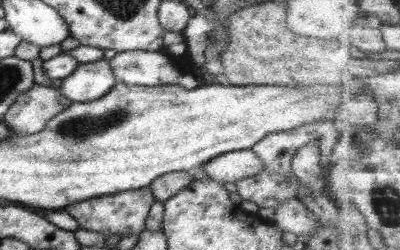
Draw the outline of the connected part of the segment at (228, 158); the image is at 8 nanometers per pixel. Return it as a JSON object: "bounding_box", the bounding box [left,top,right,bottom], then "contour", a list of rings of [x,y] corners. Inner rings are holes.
{"bounding_box":[202,149,261,185],"contour":[[[251,149],[224,152],[202,164],[202,172],[209,180],[231,185],[236,180],[259,175],[261,169],[261,161]]]}

